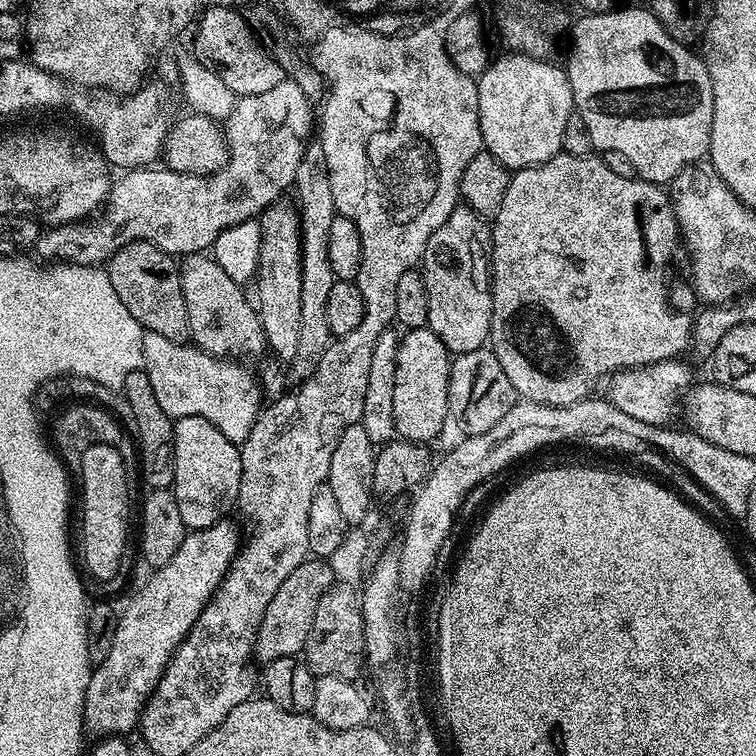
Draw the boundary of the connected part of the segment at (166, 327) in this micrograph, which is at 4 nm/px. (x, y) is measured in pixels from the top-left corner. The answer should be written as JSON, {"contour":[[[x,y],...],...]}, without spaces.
{"contour":[[[135,240],[124,244],[122,250],[118,250],[107,260],[106,271],[118,298],[122,298],[122,306],[130,310],[130,314],[140,323],[145,332],[162,334],[162,338],[179,341],[183,341],[189,335],[186,298],[182,296],[182,278],[177,257],[171,256],[170,253],[162,251],[150,242]]]}

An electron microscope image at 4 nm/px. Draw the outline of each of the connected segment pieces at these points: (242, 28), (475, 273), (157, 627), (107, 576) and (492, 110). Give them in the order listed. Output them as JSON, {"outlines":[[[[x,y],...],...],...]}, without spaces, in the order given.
{"outlines":[[[[217,2],[211,6],[208,9],[205,7],[198,16],[200,25],[196,28],[196,41],[191,48],[196,59],[212,68],[214,74],[218,74],[218,78],[222,78],[222,82],[230,86],[230,90],[238,98],[274,90],[278,82],[286,79],[282,66],[254,35],[243,11]]],[[[458,206],[450,214],[448,218],[432,234],[424,251],[422,261],[422,271],[424,281],[426,282],[426,298],[430,302],[430,314],[428,315],[427,327],[432,329],[434,334],[438,334],[438,338],[442,338],[442,342],[448,348],[449,353],[459,354],[469,352],[470,350],[478,350],[485,347],[489,343],[492,335],[492,289],[490,287],[490,249],[492,247],[492,234],[489,225],[486,223],[485,217],[480,216],[474,210],[470,210],[467,206]]],[[[225,518],[209,528],[197,528],[185,535],[182,546],[174,553],[174,558],[166,562],[166,566],[155,569],[152,577],[136,592],[136,597],[125,606],[116,618],[114,630],[114,646],[110,646],[110,654],[102,663],[92,669],[90,686],[86,686],[84,699],[84,731],[89,737],[106,736],[127,737],[127,732],[135,733],[140,722],[140,712],[150,694],[156,689],[156,683],[162,678],[173,652],[190,634],[194,622],[202,614],[202,610],[210,602],[210,598],[218,590],[222,578],[228,573],[228,567],[236,559],[240,550],[242,536],[236,533],[231,519]]],[[[95,444],[90,446],[80,455],[80,463],[78,471],[80,471],[80,500],[84,503],[84,564],[88,567],[88,572],[96,580],[112,580],[120,572],[120,567],[124,564],[124,551],[128,548],[128,519],[133,519],[134,508],[132,512],[132,504],[128,501],[128,468],[124,465],[124,456],[120,453],[121,449],[114,444]]],[[[521,52],[503,54],[489,63],[488,69],[476,80],[478,114],[482,130],[483,151],[489,152],[509,170],[529,168],[561,155],[562,133],[566,121],[574,115],[572,91],[567,71],[548,60],[524,56]]]]}

